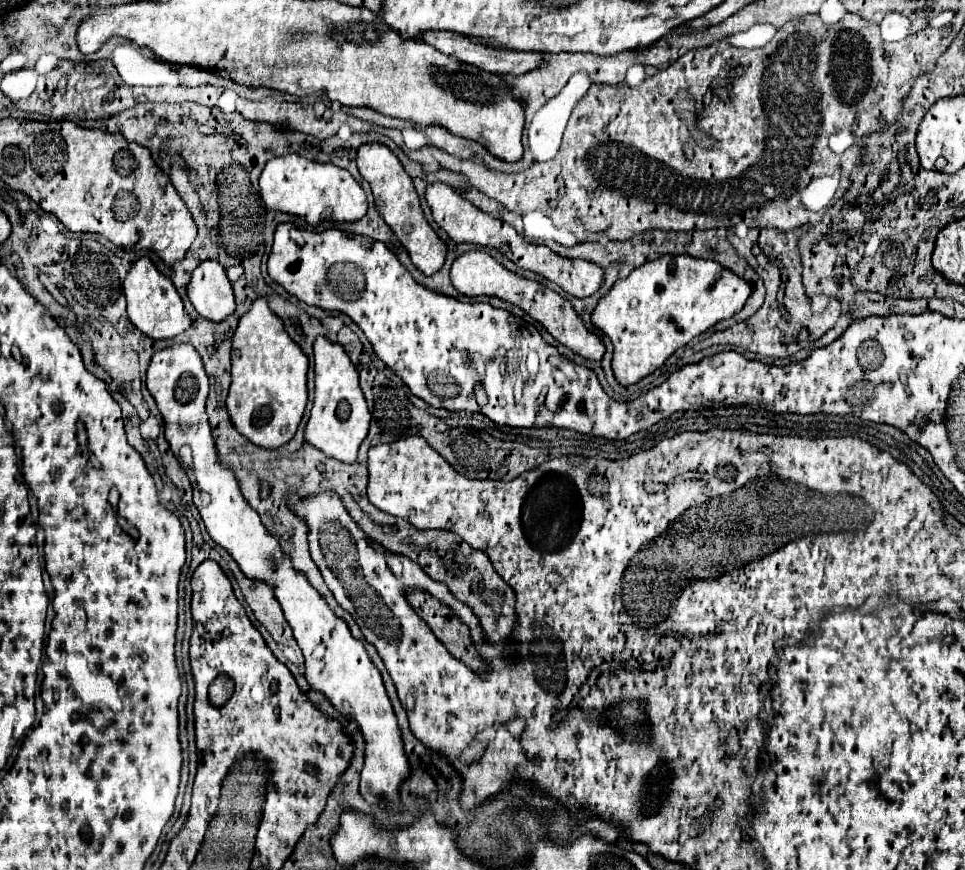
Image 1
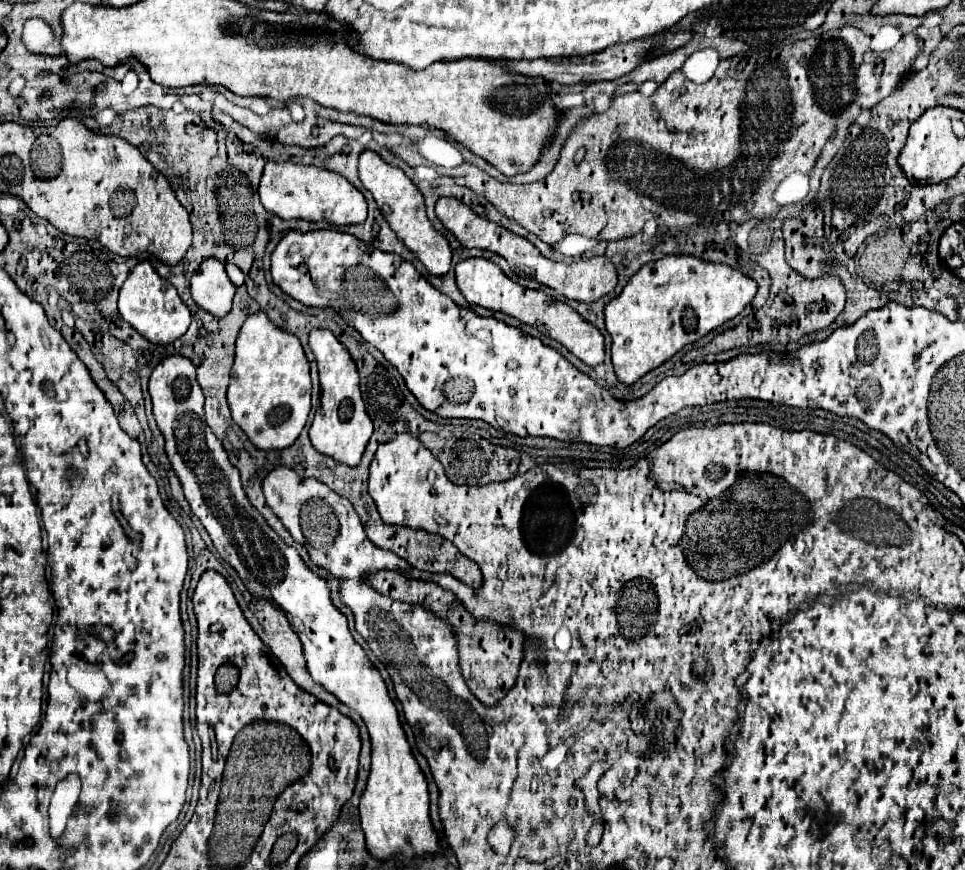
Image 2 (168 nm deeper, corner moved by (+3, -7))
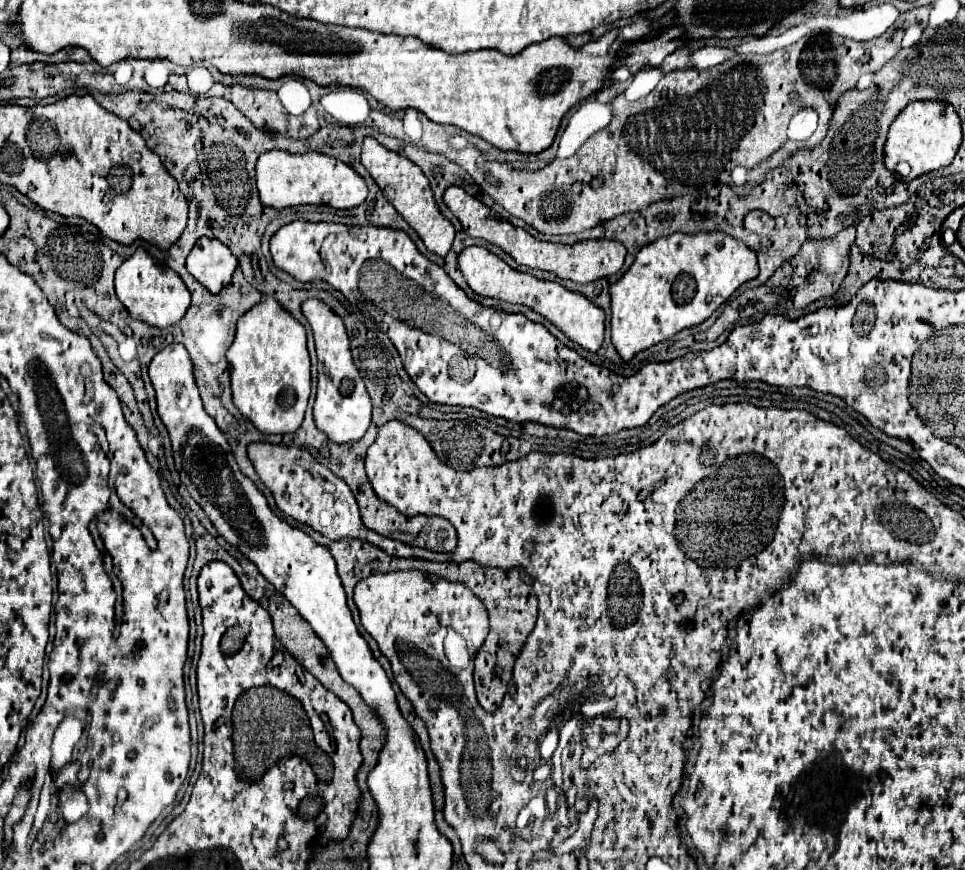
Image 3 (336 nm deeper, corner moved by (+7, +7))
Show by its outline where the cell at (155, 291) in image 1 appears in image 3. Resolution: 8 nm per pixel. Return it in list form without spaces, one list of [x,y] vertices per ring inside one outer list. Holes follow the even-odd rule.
[[[137,248],[135,254],[119,266],[115,274],[115,292],[135,320],[141,320],[155,328],[167,328],[177,324],[185,316],[191,302],[189,290],[185,288],[179,274],[175,274],[169,266],[157,262],[143,248]]]

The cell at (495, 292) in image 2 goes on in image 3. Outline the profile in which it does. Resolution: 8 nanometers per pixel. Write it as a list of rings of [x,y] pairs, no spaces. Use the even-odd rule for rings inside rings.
[[[469,246],[459,254],[459,268],[463,272],[463,278],[467,280],[469,288],[479,296],[497,298],[511,304],[523,304],[549,322],[553,322],[569,340],[583,346],[589,352],[597,352],[603,344],[603,330],[605,330],[605,312],[601,312],[593,302],[589,302],[585,296],[571,292],[563,288],[559,282],[547,282],[537,280],[531,274],[513,270],[509,264],[505,264],[499,256],[489,252],[481,246]]]

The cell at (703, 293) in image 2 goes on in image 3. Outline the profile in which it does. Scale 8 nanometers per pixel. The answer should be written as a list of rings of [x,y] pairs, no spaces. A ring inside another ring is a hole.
[[[671,234],[643,246],[631,268],[609,286],[611,340],[627,362],[641,350],[707,320],[741,284],[757,276],[757,254],[727,234]]]

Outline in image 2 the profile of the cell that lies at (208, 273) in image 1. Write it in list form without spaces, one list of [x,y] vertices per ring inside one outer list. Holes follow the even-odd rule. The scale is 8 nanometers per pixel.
[[[215,258],[203,260],[191,276],[193,300],[215,318],[223,318],[229,314],[233,294],[235,286],[225,272],[225,264]]]

